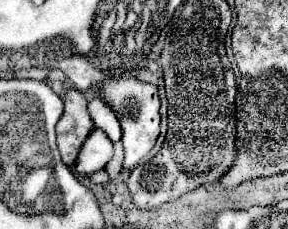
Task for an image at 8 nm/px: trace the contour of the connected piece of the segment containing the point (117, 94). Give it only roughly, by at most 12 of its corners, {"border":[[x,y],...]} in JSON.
{"border":[[133,76],[109,78],[99,98],[123,126],[123,168],[159,136],[159,92]]}

